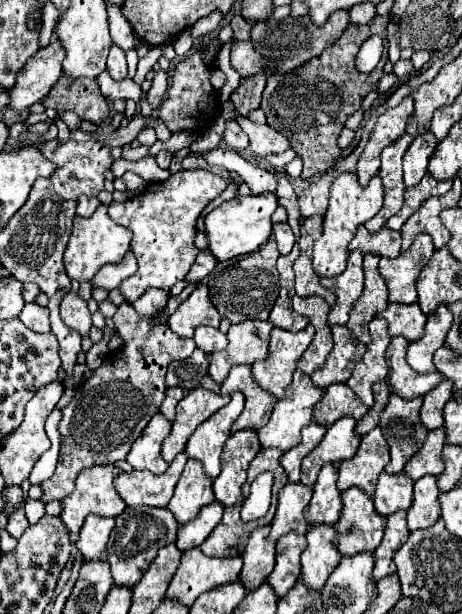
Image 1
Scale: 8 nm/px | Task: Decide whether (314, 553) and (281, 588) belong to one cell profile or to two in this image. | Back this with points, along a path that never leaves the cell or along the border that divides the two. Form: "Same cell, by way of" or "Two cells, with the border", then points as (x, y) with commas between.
Two cells, with the border (300, 579), (301, 556), (304, 552), (304, 549), (306, 549), (307, 545), (307, 539), (305, 534)

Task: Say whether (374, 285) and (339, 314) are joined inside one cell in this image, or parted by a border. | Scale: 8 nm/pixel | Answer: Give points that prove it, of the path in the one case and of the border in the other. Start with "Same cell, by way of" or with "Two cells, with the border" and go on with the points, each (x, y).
Two cells, with the border (346, 326), (352, 307), (354, 307), (356, 301), (360, 299), (363, 293), (365, 281), (363, 255)

